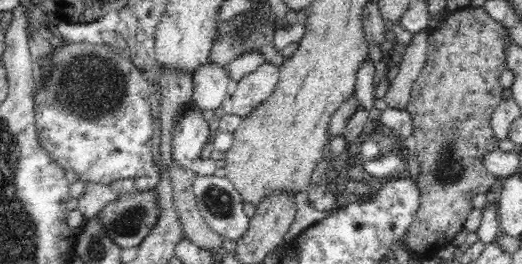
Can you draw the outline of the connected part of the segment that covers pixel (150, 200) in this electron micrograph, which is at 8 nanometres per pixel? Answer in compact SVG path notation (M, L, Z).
M129 191L119 195L105 206L102 214L103 227L110 239L122 248L142 244L151 232L161 211L153 191Z

